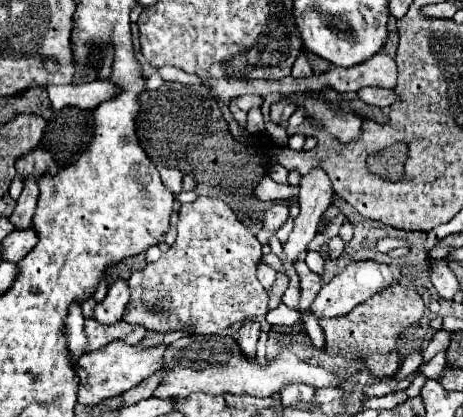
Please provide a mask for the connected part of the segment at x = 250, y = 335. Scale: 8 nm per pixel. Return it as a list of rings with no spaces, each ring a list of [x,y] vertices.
[[[247,321],[247,323],[243,323],[241,329],[239,329],[239,337],[237,337],[237,341],[239,341],[241,351],[243,351],[249,359],[255,357],[255,347],[257,347],[259,331],[261,331],[259,321]]]

